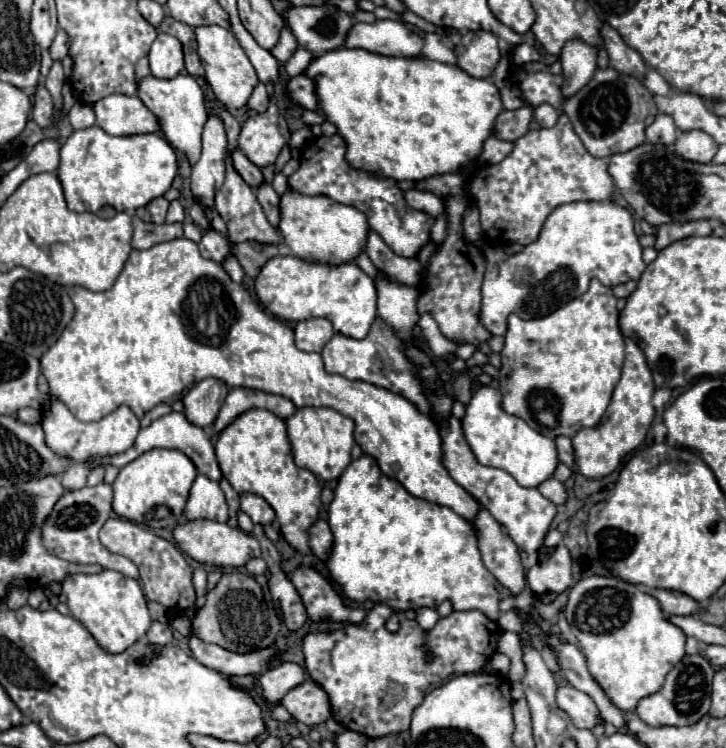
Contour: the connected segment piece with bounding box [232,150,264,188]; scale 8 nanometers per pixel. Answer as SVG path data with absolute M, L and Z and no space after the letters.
M234 150L232 152L232 162L234 162L234 168L240 172L240 176L252 186L252 188L258 188L262 182L264 182L264 176L260 172L260 168L256 164L252 164L240 150Z

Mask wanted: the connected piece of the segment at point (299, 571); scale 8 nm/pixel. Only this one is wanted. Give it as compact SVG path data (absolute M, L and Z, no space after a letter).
M300 566L292 574L292 582L312 620L332 618L336 622L362 622L364 608L346 608L332 584L308 566Z

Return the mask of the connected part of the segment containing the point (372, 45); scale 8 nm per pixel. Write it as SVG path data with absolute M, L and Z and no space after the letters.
M378 20L374 24L356 22L348 32L348 48L364 48L384 56L420 58L424 38L398 20Z

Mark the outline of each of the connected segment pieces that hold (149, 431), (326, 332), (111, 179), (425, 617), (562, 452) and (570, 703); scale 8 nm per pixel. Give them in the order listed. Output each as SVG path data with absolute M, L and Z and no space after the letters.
M170 412L170 414L166 414L166 416L158 418L158 420L154 420L150 426L140 428L140 432L138 432L138 436L136 436L136 442L134 442L134 446L132 446L130 450L126 450L126 452L122 452L122 454L114 454L114 456L94 458L92 462L88 462L88 468L94 470L96 466L102 466L102 468L104 468L104 466L108 466L108 464L112 464L112 466L116 466L116 468L122 468L124 464L132 462L134 458L138 458L140 454L144 454L144 452L148 452L148 450L152 450L152 448L174 448L174 450L180 450L180 452L184 452L184 454L194 462L194 466L196 466L196 470L198 470L200 474L208 476L208 478L214 480L214 482L220 482L220 478L222 478L220 468L218 468L218 462L216 462L216 456L214 456L214 444L212 444L212 440L210 440L210 436L204 432L204 428L194 426L192 422L188 422L188 418L186 418L182 412Z
M308 318L294 324L296 348L304 352L322 352L324 344L334 336L334 328L324 318Z
M100 126L74 130L60 148L58 178L64 188L64 198L74 212L98 212L102 206L112 206L118 212L130 212L142 208L156 196L162 196L176 178L178 160L174 148L160 134L132 134L132 136L110 136Z
M418 608L418 610L416 610L416 622L418 622L426 632L434 628L434 624L436 624L438 618L440 618L440 616L438 616L438 612L436 612L434 608Z
M558 436L556 438L556 450L558 450L558 460L570 468L574 468L574 456L572 456L572 440L568 436Z
M560 686L556 692L556 702L564 712L568 712L576 728L592 730L598 724L600 712L594 700L588 694L576 690L574 686Z

